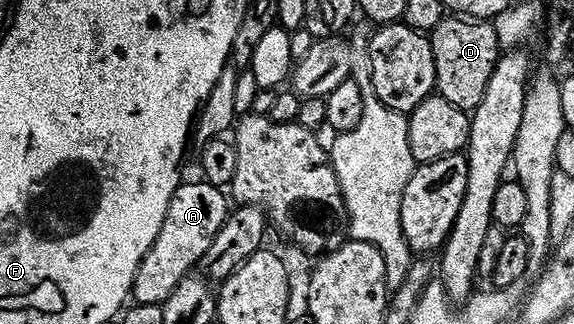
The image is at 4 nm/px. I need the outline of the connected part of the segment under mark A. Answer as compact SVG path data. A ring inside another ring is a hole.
M182 182L171 197L163 229L155 241L154 247L157 251L152 248L145 254L133 280L131 295L138 304L155 306L165 303L171 297L172 290L179 285L179 281L204 260L205 254L211 249L213 238L221 232L223 225L229 220L230 196L226 192L224 195L216 182L202 182Z

